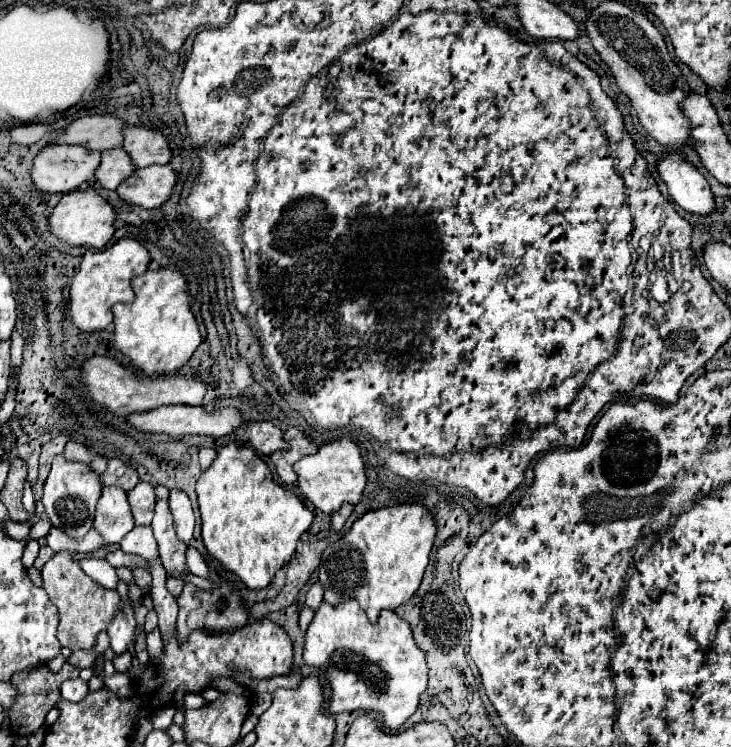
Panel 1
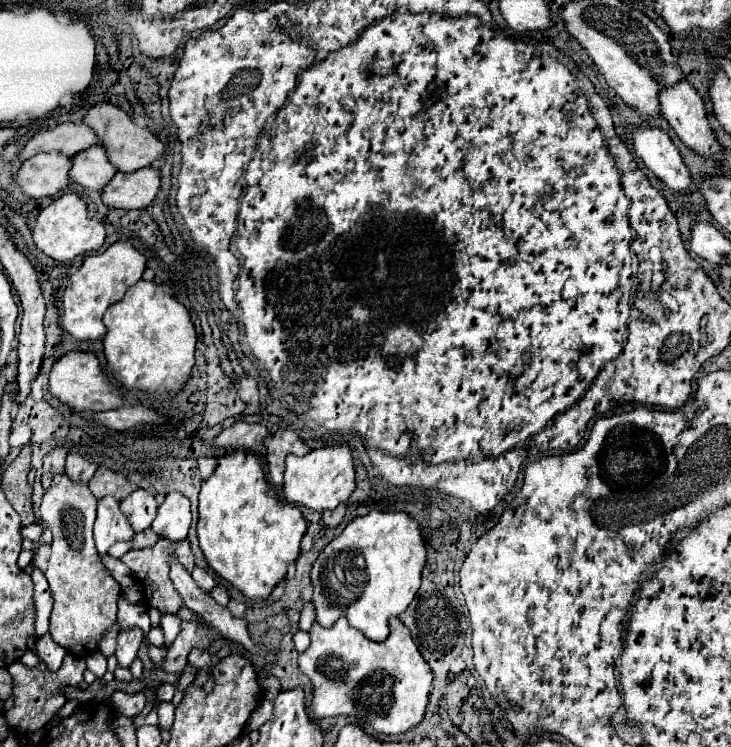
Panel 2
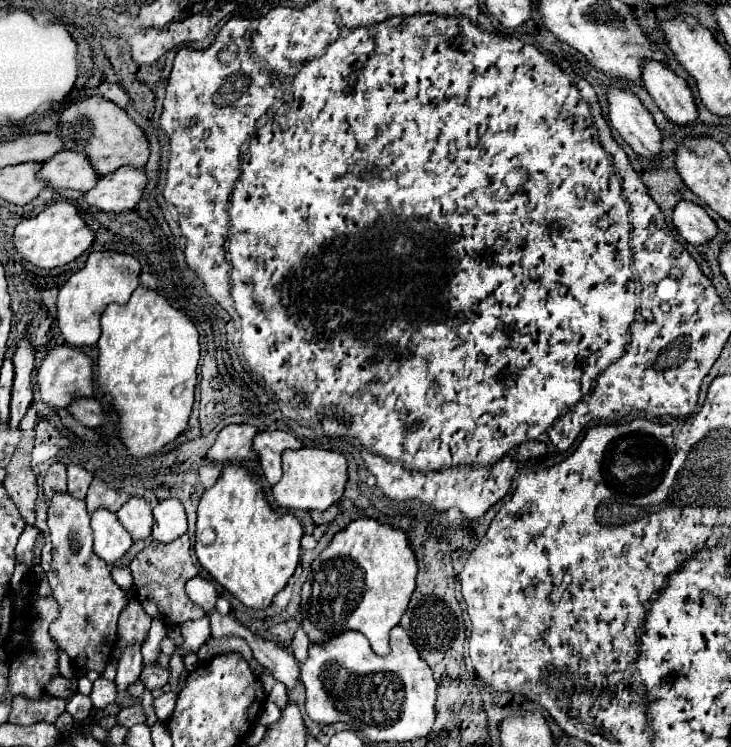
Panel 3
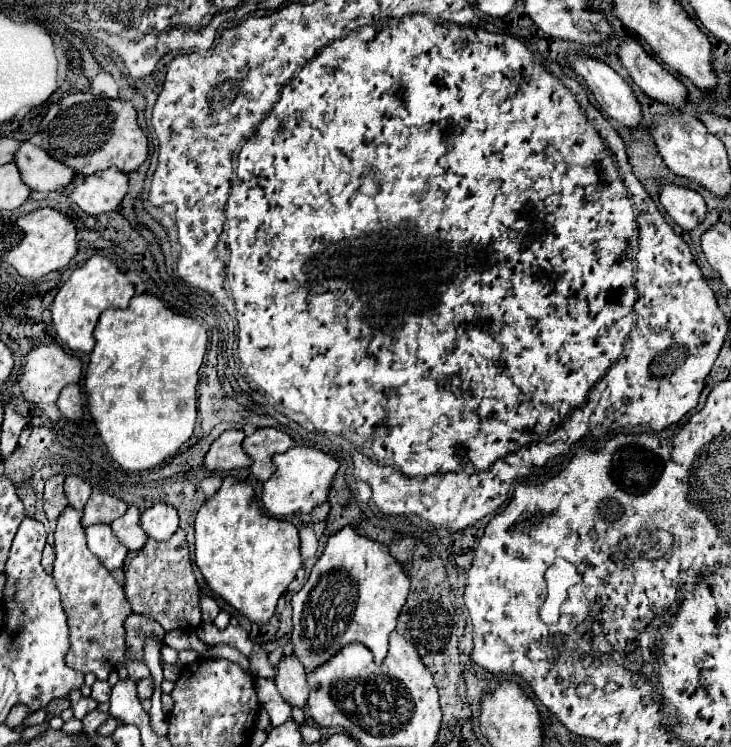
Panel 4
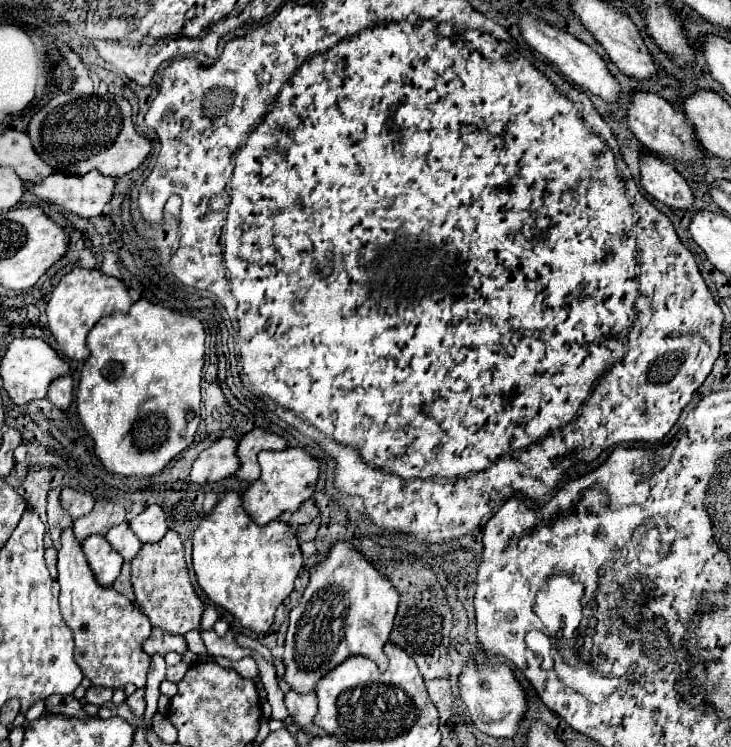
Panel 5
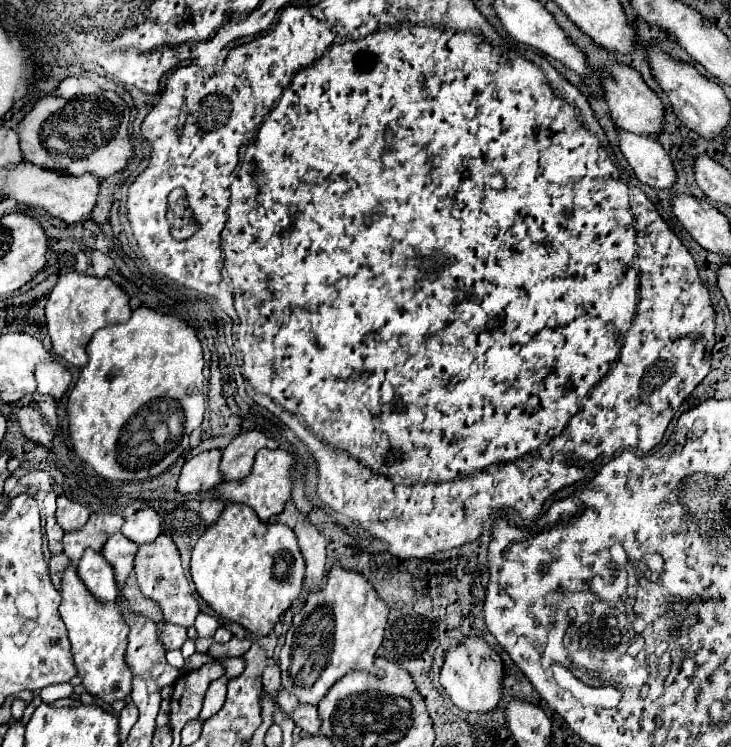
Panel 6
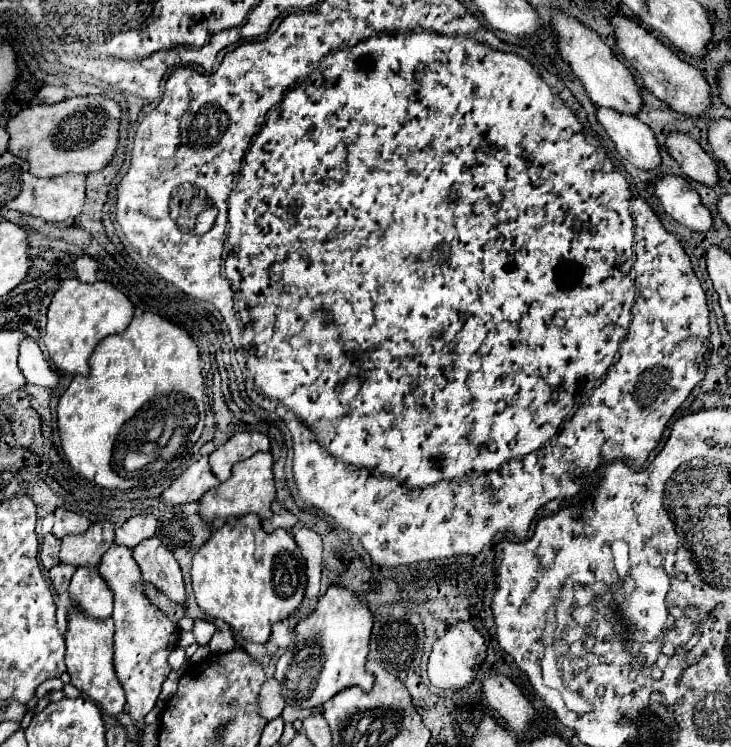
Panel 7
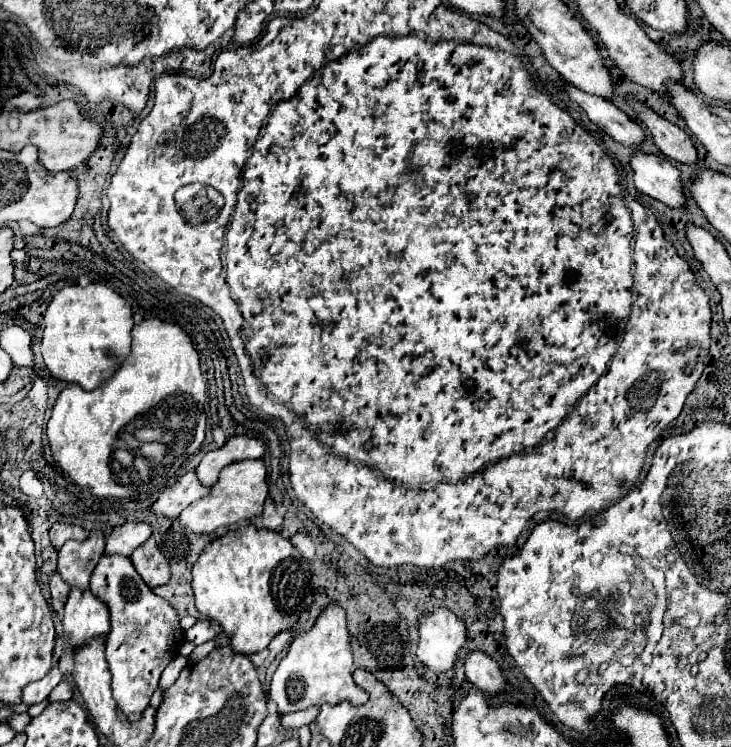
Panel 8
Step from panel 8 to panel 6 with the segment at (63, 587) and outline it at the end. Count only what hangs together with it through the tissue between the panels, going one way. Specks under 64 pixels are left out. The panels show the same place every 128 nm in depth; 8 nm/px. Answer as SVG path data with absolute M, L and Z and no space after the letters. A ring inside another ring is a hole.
M62 554L50 558L50 578L56 588L62 586L62 576L64 576L64 570L68 568L68 564L70 564L68 556L62 556Z

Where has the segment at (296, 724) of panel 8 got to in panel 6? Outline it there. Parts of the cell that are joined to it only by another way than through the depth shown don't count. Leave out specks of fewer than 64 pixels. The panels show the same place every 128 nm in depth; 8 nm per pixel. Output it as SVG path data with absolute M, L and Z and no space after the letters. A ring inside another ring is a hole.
M284 690L284 692L280 692L280 696L278 696L278 704L280 704L280 708L282 708L282 712L284 712L286 716L292 716L292 712L294 712L296 706L298 706L298 698L296 698L294 694L288 694L288 692Z

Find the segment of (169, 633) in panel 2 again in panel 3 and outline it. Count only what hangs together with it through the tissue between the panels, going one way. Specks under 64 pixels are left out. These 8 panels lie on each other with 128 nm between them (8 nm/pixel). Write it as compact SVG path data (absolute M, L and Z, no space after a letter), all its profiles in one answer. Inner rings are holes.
M204 616L200 620L182 624L180 630L182 630L182 638L184 640L178 646L178 650L182 654L190 654L190 652L196 652L198 646L202 646L202 642L206 642L210 638L210 620Z

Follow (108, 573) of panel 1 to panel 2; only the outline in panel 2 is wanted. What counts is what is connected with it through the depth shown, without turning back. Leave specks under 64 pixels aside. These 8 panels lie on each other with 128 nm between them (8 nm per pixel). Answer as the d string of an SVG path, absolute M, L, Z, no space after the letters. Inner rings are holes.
M121 592L118 600L118 624L120 630L130 628L133 626L140 627L145 637L151 629L151 621L147 613L147 608L144 605L128 604L129 602L124 598Z

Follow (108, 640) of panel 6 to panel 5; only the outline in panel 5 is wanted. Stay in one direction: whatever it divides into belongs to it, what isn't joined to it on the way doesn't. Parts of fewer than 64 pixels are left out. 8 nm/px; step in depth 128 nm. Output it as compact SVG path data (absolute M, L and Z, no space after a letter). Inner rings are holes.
M72 528L62 532L58 584L62 618L74 634L74 660L92 686L124 690L126 684L134 684L136 688L144 688L150 656L142 650L142 642L150 636L152 624L126 596L118 594L114 588L96 584L96 578L84 560L82 546L76 544L76 538L72 536Z

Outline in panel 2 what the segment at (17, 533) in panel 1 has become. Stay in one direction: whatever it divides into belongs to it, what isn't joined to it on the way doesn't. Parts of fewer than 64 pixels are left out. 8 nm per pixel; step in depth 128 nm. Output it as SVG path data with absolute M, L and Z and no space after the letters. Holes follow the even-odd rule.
M34 522L34 524L26 526L26 528L22 528L22 536L24 536L24 538L30 538L34 544L40 542L42 534L44 534L44 526L40 526L38 522Z

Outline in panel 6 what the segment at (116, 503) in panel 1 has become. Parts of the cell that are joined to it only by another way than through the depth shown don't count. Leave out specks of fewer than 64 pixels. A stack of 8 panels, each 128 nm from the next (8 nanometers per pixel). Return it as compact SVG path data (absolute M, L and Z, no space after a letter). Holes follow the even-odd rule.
M84 552L78 562L78 576L90 594L102 602L116 602L116 580L108 562L98 552Z

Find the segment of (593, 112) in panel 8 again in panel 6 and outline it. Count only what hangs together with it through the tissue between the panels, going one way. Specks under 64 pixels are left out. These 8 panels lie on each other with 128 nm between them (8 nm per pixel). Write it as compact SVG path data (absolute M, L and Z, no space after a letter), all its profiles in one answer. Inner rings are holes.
M616 128L620 150L642 184L652 188L672 188L676 172L672 168L670 156L664 152L654 136L634 134L624 128Z

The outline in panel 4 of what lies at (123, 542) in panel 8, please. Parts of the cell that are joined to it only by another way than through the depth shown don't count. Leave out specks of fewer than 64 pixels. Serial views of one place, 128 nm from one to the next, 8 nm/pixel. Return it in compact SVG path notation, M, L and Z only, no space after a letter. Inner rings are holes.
M154 504L142 512L140 526L154 540L168 540L178 530L178 512L168 504Z

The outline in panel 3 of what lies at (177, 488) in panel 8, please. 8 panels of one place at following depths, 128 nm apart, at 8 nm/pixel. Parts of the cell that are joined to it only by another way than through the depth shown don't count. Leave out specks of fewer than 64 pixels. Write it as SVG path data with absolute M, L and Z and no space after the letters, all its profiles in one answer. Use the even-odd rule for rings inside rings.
M232 424L220 430L216 442L208 450L208 458L216 462L244 462L256 460L252 438L258 430L248 424Z

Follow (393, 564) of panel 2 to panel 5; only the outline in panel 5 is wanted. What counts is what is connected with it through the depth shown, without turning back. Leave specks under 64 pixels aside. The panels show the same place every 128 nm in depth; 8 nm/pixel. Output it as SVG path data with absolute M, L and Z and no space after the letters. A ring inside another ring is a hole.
M338 542L328 558L310 570L308 588L296 608L290 610L290 626L284 644L284 680L294 692L310 694L316 684L346 658L368 656L384 672L388 658L382 652L392 630L398 592L352 546Z

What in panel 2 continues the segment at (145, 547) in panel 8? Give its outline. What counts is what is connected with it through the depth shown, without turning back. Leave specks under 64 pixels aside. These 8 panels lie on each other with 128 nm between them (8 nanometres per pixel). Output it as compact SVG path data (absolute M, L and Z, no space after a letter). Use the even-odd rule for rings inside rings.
M160 538L154 546L142 548L142 550L130 550L122 556L122 562L134 572L134 578L140 582L142 586L142 594L144 594L144 604L148 608L158 608L160 614L178 614L178 610L184 606L182 598L178 596L178 592L174 590L168 572L170 572L170 562L178 560L188 572L194 570L194 554L190 550L190 542L188 540L180 540L180 542L172 542L168 538Z

